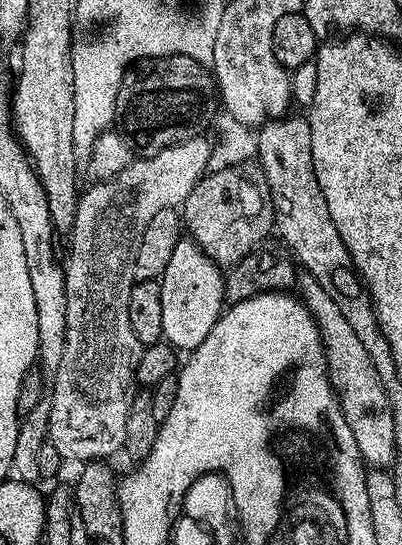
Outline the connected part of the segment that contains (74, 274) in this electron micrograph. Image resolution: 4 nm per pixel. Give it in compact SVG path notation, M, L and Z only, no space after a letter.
M198 136L177 146L134 157L123 172L114 178L94 181L94 186L78 197L73 229L67 234L69 259L63 262L67 292L67 344L57 373L52 375L51 397L48 399L51 412L47 442L54 446L63 460L74 458L77 464L88 464L94 460L109 460L113 453L122 449L129 409L135 395L137 365L143 349L129 319L131 288L135 281L135 252L139 252L139 240L143 240L143 232L147 224L151 224L155 212L184 207L195 184L205 177L209 170L209 158L213 155L213 146L207 139Z

